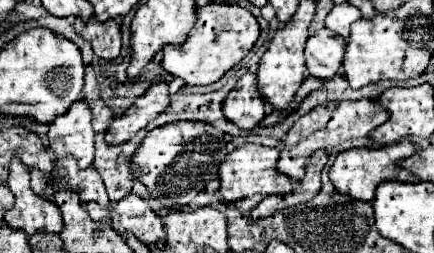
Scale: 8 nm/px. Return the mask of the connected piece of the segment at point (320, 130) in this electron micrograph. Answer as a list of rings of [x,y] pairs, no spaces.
[[[362,98],[356,102],[334,100],[334,102],[320,104],[320,106],[312,108],[308,114],[304,114],[300,120],[296,120],[294,126],[288,130],[286,140],[284,140],[286,148],[282,150],[276,168],[278,168],[278,172],[282,172],[298,182],[306,176],[306,160],[310,158],[312,152],[316,152],[318,148],[330,150],[330,148],[342,144],[344,140],[368,136],[374,128],[378,128],[386,120],[388,120],[388,110],[382,108],[382,104],[378,100],[370,100],[370,98]]]

